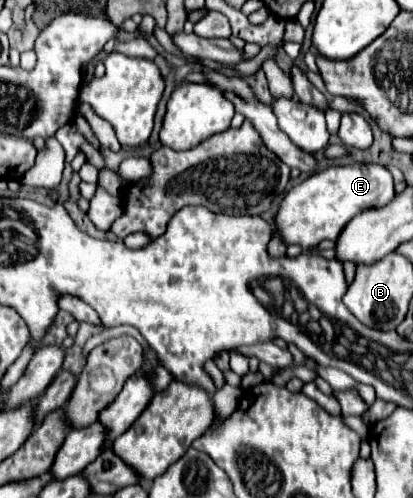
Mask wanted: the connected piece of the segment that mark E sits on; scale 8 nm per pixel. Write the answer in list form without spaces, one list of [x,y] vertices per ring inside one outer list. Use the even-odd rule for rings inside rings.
[[[349,164],[329,166],[311,174],[301,184],[293,186],[281,200],[279,212],[273,222],[273,234],[281,238],[285,246],[301,246],[303,250],[317,246],[321,240],[337,240],[343,226],[355,218],[357,212],[367,208],[387,206],[395,198],[393,176],[379,164]]]

